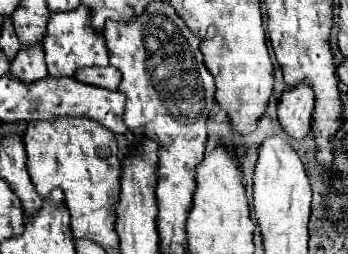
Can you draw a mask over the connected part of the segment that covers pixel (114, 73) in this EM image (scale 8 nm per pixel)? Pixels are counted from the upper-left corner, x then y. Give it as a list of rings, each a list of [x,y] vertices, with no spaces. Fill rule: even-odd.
[[[113,65],[87,67],[87,69],[77,71],[75,79],[81,81],[81,83],[87,83],[87,85],[95,85],[95,87],[103,87],[103,89],[109,89],[109,91],[117,91],[117,87],[121,83],[121,73]]]

